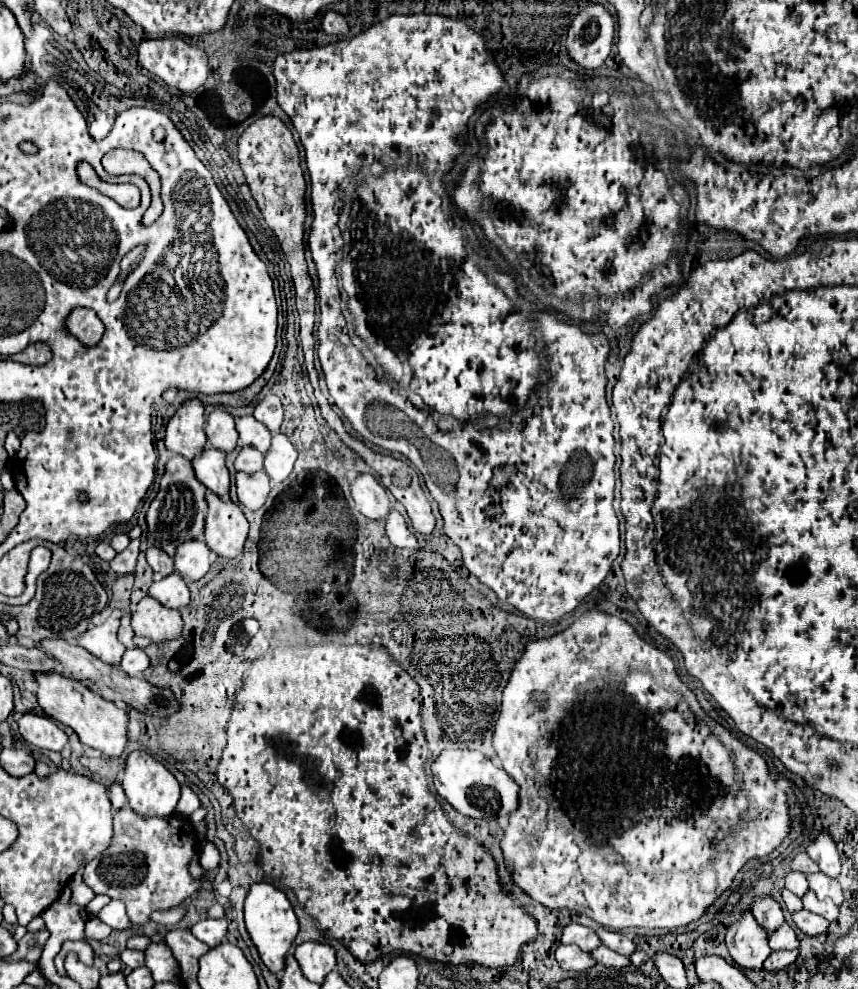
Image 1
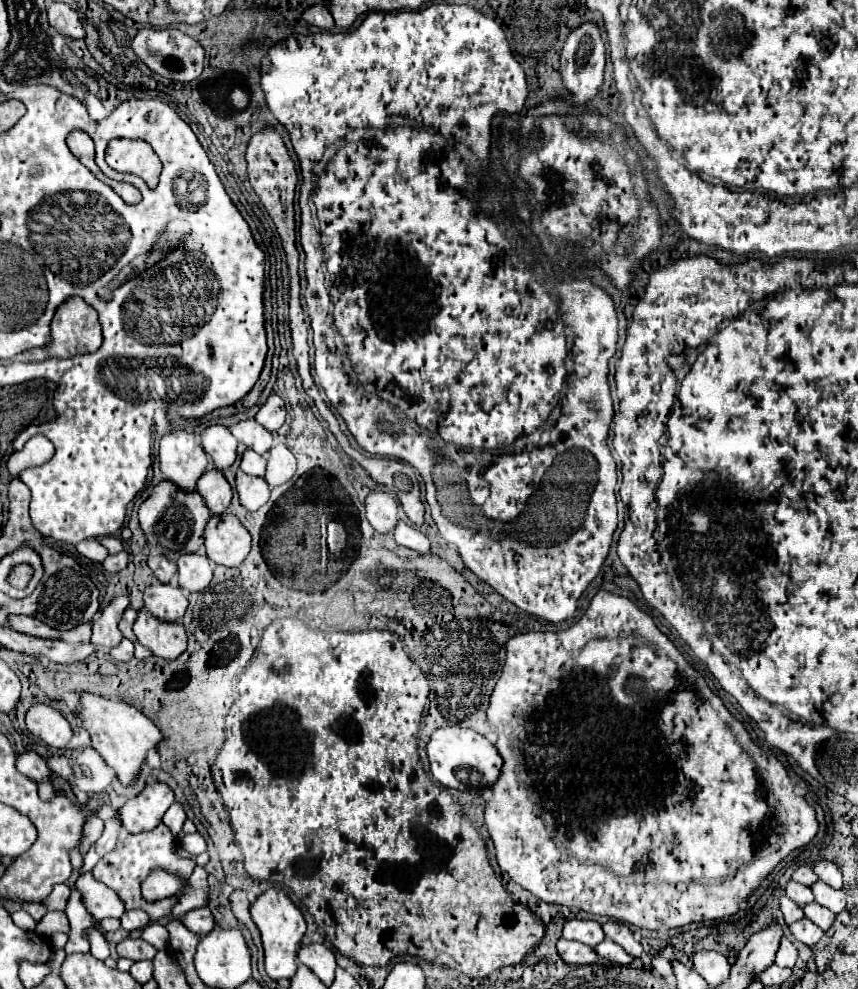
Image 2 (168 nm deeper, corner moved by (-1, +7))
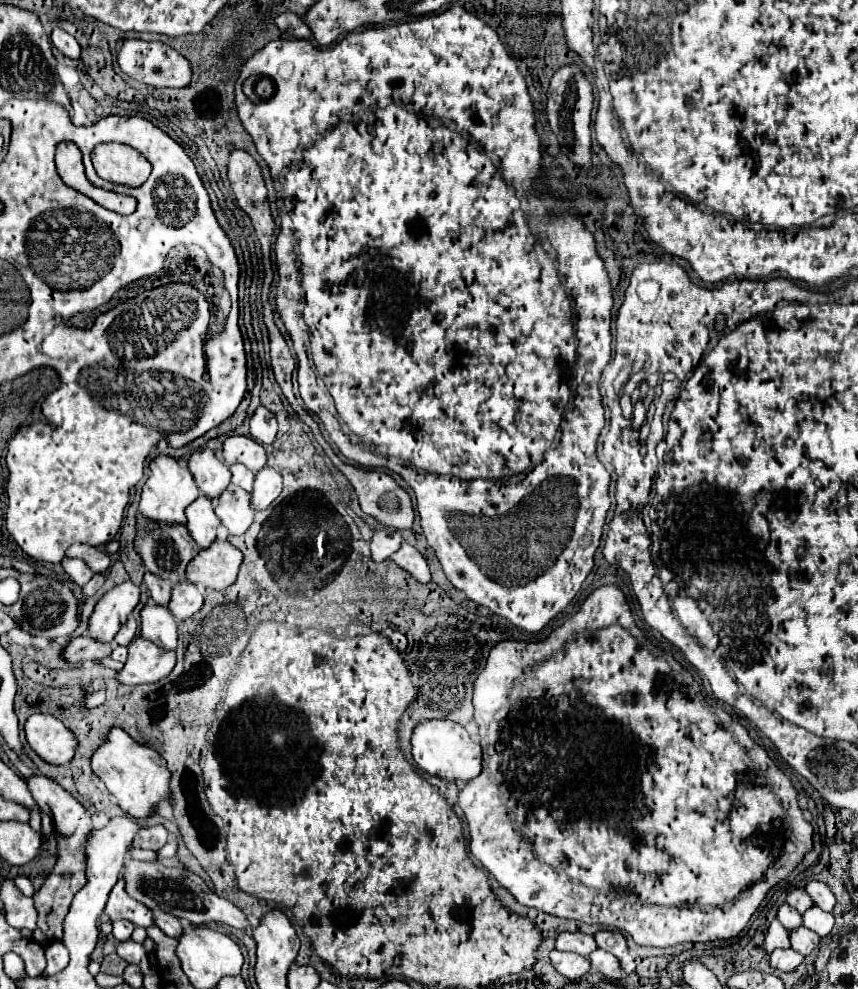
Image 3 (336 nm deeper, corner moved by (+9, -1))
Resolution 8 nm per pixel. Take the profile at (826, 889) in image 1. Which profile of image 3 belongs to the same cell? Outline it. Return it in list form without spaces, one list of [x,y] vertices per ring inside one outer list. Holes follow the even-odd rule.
[[[811,906],[811,908],[803,914],[803,924],[805,924],[809,930],[817,932],[819,936],[827,936],[827,934],[833,930],[833,922],[835,922],[835,920],[833,920],[833,914],[821,910],[819,906]]]

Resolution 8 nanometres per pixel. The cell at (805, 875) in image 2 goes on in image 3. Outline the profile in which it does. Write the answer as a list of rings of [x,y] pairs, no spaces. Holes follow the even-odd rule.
[[[795,888],[795,890],[791,890],[791,892],[787,894],[787,902],[789,902],[793,908],[797,908],[801,914],[803,914],[807,908],[813,906],[813,900],[811,900],[809,894],[805,892],[805,888]]]

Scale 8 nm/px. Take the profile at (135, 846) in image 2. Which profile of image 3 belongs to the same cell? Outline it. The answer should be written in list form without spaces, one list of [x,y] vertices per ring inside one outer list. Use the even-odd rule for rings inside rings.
[[[119,878],[119,882],[113,886],[109,900],[105,904],[105,914],[111,920],[121,920],[121,918],[131,920],[135,926],[143,926],[143,928],[153,926],[153,912],[143,904],[139,904],[137,900],[129,898],[129,894],[125,892],[123,878]]]

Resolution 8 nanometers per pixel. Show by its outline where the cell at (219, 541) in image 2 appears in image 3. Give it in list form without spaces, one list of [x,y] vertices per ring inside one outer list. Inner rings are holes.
[[[215,540],[209,548],[203,548],[187,566],[187,580],[203,586],[203,588],[213,588],[213,590],[225,590],[227,586],[231,586],[237,578],[239,566],[243,562],[243,554],[239,548],[235,548],[231,542],[223,542],[223,540]]]

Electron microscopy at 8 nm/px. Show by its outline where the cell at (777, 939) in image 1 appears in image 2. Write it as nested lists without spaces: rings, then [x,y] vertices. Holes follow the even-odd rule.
[[[783,938],[781,940],[781,946],[777,950],[777,960],[775,964],[777,966],[783,966],[783,968],[793,968],[795,966],[795,960],[797,960],[797,950],[795,946],[791,944],[789,938]]]

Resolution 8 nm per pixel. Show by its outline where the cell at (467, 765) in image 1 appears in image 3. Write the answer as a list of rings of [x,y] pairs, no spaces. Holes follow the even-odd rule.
[[[427,720],[413,730],[413,760],[429,776],[449,782],[469,782],[481,772],[481,746],[471,740],[465,728],[451,720]]]

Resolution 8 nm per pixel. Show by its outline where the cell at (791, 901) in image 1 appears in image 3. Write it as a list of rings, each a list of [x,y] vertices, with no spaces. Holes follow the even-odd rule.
[[[775,918],[765,936],[765,950],[773,952],[775,948],[787,948],[787,946],[789,946],[789,930],[785,930],[785,926],[781,926],[781,922],[777,922]]]

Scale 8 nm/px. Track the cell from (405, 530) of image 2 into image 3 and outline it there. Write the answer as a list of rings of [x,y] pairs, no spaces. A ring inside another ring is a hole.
[[[403,542],[401,550],[397,550],[397,552],[391,556],[391,560],[393,560],[397,566],[401,566],[403,570],[411,572],[419,582],[429,582],[429,580],[431,580],[429,566],[427,566],[425,558],[421,556],[421,552],[419,552],[415,546]]]

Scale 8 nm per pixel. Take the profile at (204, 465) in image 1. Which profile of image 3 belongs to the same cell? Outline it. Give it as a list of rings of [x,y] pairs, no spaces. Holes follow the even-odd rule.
[[[199,496],[193,504],[185,508],[185,516],[187,530],[193,536],[193,540],[199,544],[199,548],[207,548],[215,540],[217,526],[221,524],[213,510],[213,502],[205,496]]]

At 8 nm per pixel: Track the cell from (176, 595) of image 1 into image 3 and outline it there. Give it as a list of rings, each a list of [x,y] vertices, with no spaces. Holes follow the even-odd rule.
[[[145,604],[141,610],[141,636],[165,650],[177,648],[177,622],[167,606]]]

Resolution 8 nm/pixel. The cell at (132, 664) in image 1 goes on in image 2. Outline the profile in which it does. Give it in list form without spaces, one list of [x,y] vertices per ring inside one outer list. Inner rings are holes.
[[[123,638],[123,640],[119,642],[119,646],[113,646],[113,648],[111,648],[111,658],[113,658],[113,660],[119,660],[119,662],[131,660],[131,658],[133,658],[133,642],[127,640],[127,638]]]

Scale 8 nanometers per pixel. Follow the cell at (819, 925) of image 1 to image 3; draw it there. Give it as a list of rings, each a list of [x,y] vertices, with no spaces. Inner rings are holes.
[[[789,948],[789,950],[773,950],[773,954],[771,954],[771,966],[779,968],[779,970],[785,970],[785,972],[795,970],[803,960],[805,960],[805,956],[797,954],[793,948]]]

